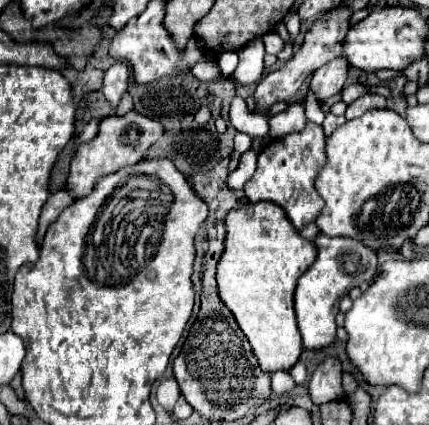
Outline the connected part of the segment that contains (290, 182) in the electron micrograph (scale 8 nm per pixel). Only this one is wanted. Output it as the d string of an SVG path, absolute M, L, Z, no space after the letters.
M310 121L300 133L290 133L286 137L270 141L258 155L256 173L244 185L244 193L248 201L252 203L272 201L280 205L296 229L302 229L304 225L312 223L318 217L320 209L324 209L324 201L314 189L314 179L318 175L318 169L326 165L324 151L326 151L324 131L320 125Z

